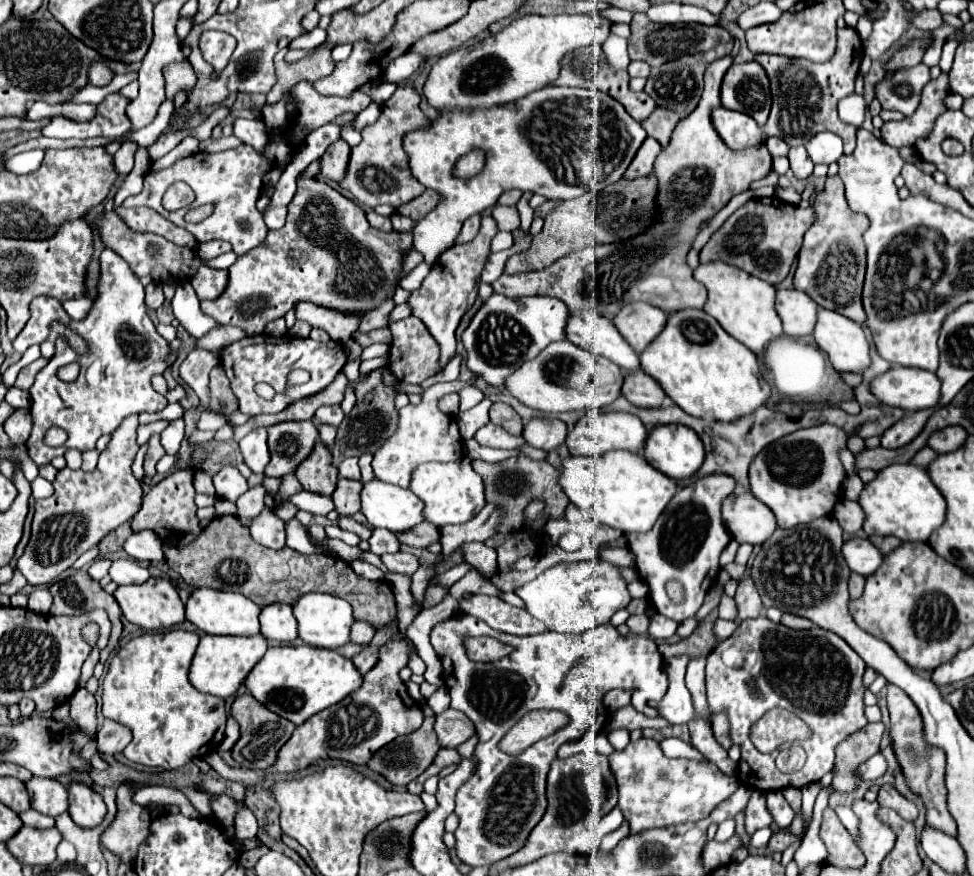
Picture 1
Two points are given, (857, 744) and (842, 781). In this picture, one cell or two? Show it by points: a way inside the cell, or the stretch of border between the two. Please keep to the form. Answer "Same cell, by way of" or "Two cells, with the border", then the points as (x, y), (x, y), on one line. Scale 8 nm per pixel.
Same cell, by way of (850, 762)

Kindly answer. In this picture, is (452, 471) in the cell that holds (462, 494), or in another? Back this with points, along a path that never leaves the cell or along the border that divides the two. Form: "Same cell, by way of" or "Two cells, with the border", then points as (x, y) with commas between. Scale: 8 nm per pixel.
Same cell, by way of (457, 483)

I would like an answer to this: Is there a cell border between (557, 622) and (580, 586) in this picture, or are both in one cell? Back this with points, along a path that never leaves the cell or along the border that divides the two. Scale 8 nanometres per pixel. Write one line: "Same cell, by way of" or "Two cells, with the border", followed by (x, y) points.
Same cell, by way of (568, 603)

